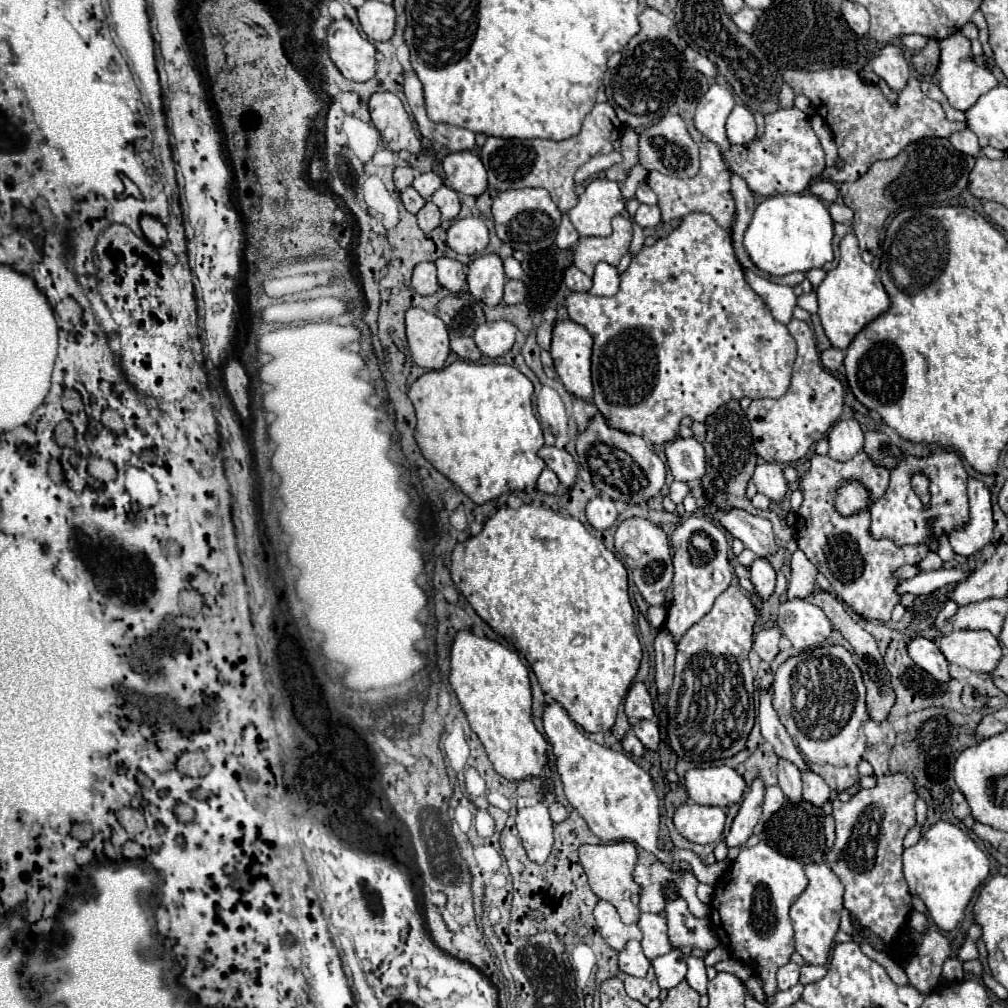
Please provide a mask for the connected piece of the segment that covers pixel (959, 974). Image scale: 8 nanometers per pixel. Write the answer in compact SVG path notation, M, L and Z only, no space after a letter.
M947 958L943 964L943 980L947 982L963 982L963 966L957 958Z

